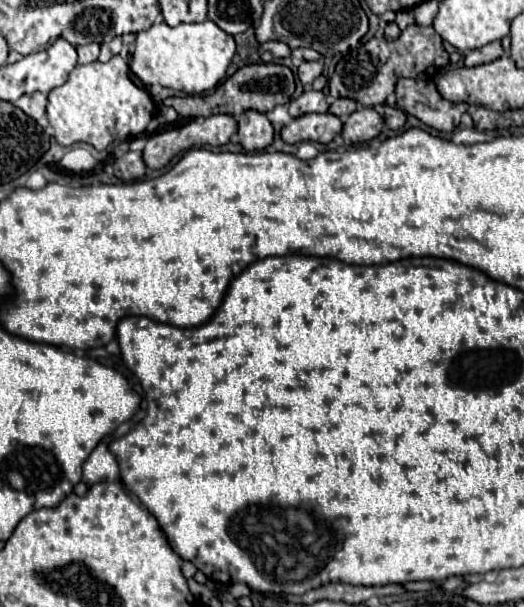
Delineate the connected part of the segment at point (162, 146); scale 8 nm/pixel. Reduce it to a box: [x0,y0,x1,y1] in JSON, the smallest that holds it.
[142,115,236,169]

